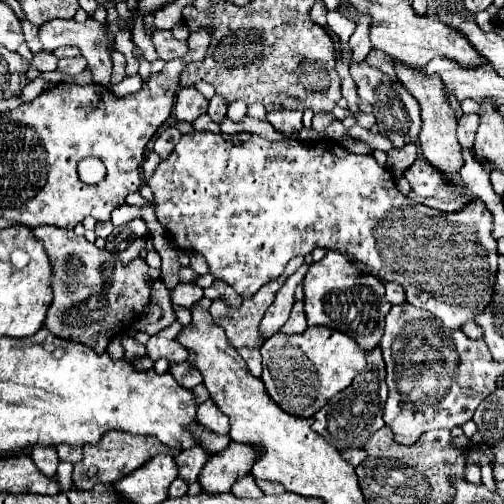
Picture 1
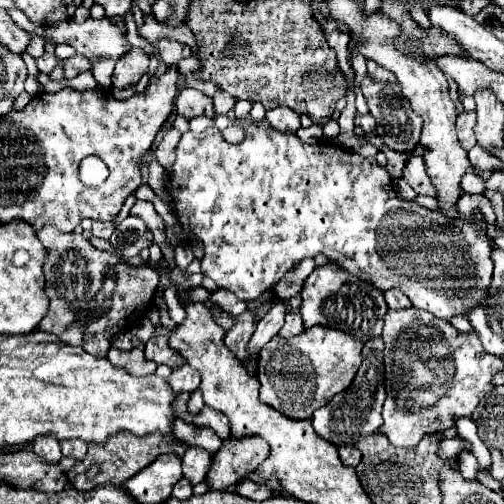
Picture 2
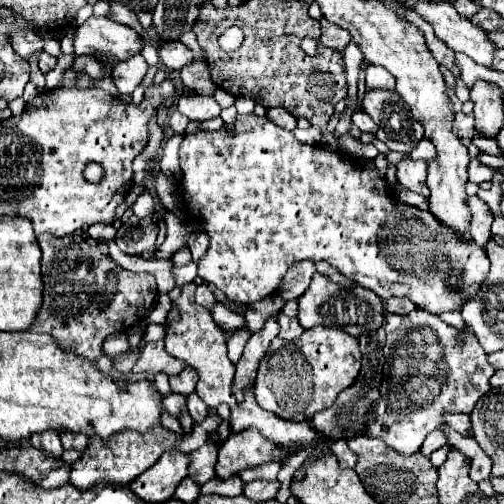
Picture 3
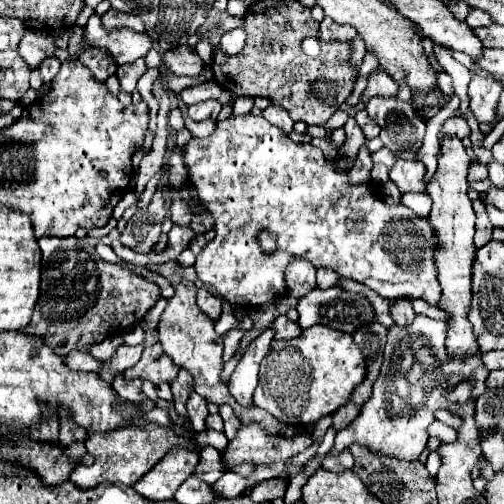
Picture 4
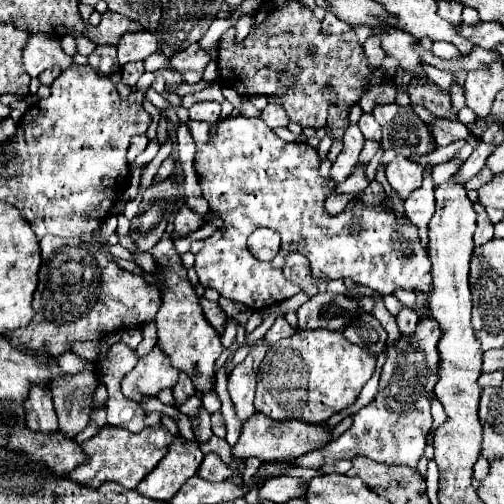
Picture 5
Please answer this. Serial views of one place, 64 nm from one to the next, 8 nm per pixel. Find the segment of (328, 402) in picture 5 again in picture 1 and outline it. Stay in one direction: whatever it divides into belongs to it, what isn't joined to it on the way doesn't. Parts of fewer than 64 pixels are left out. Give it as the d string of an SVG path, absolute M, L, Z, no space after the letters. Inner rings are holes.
M310 326L302 334L286 336L282 332L268 338L262 348L262 382L268 396L288 414L310 418L332 396L348 388L366 364L364 350L342 332Z

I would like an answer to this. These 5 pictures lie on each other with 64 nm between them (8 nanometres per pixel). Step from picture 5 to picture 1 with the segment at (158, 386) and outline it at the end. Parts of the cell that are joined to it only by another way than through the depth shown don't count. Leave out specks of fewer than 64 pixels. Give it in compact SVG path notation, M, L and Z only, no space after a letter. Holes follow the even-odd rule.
M174 322L170 328L150 336L150 340L146 344L146 356L152 360L166 358L168 362L186 362L188 352L184 348L180 348L180 344L178 344L180 330L182 330L182 326L178 322Z

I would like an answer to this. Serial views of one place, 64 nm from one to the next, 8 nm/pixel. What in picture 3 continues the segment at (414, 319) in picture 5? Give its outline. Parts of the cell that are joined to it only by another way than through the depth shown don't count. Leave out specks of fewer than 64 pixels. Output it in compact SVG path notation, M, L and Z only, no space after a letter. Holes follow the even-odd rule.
M390 298L386 300L386 312L388 314L398 314L398 316L406 316L408 312L412 312L416 306L408 300L408 298Z

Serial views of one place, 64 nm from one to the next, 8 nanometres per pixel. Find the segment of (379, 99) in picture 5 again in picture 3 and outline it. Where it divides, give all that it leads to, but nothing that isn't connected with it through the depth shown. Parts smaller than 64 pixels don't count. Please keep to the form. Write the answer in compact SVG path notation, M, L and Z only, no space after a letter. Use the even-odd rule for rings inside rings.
M370 64L366 68L366 88L368 90L374 90L374 88L394 90L394 84L396 84L396 80L388 70L384 70L380 66L374 66L374 64Z

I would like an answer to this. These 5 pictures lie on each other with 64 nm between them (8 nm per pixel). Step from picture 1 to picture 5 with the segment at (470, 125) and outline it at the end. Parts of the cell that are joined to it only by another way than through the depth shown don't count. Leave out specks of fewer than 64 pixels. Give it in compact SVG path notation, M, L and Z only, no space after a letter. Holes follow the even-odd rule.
M432 118L430 122L426 122L428 126L432 126L432 134L438 146L448 146L456 140L464 140L468 138L468 128L462 122L452 122L452 120L444 120L444 118Z

